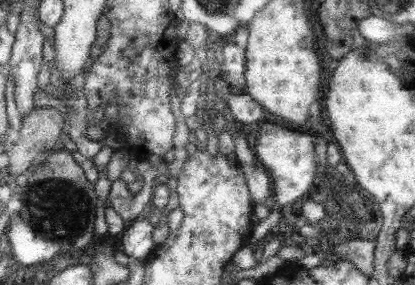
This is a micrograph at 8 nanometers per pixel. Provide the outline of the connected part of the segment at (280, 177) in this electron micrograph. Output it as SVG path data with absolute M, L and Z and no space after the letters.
M262 125L260 136L256 138L254 150L256 150L255 159L267 169L271 179L273 208L264 219L256 221L257 228L251 229L251 235L248 236L250 244L262 240L265 236L271 234L270 229L276 230L276 222L280 219L278 209L286 204L293 203L298 197L305 198L305 193L312 185L312 178L316 171L316 158L313 152L314 137L310 135L300 135L286 131L276 125Z

